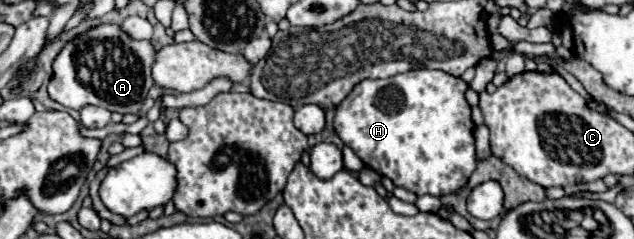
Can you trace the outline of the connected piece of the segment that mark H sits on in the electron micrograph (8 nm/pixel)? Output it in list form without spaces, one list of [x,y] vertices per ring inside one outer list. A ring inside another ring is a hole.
[[[410,69],[390,79],[366,79],[360,81],[340,103],[334,117],[334,129],[344,145],[348,145],[366,167],[392,179],[396,187],[404,187],[416,195],[430,193],[442,197],[456,193],[466,185],[468,177],[476,169],[474,123],[470,105],[464,99],[466,87],[468,85],[462,79],[438,69]]]

